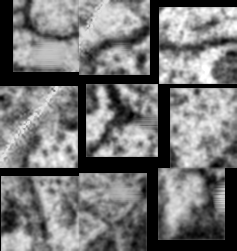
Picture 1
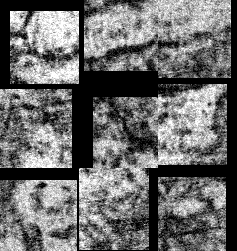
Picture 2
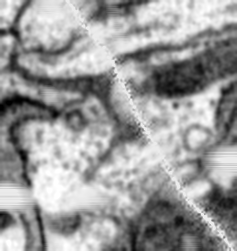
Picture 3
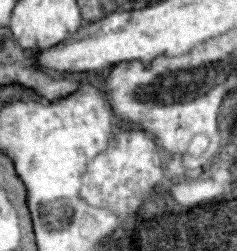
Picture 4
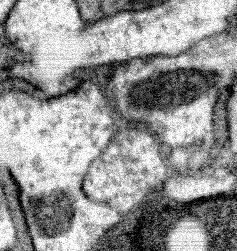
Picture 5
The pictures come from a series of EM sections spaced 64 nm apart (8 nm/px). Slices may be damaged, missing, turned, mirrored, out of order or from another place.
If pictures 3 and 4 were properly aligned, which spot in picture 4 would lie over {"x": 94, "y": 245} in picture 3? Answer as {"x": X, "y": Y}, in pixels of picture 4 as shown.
{"x": 90, "y": 239}

